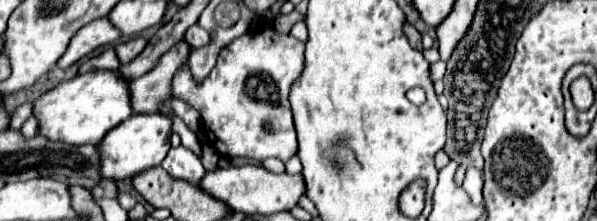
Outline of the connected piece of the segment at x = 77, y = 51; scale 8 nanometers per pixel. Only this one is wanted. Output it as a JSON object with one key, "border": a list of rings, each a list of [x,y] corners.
{"border":[[[106,17],[92,21],[90,25],[86,25],[86,29],[78,31],[78,37],[74,37],[74,41],[70,41],[70,49],[66,49],[66,53],[58,59],[58,67],[68,69],[70,65],[80,61],[94,49],[110,45],[118,39],[120,39],[120,31],[114,29]]]}

